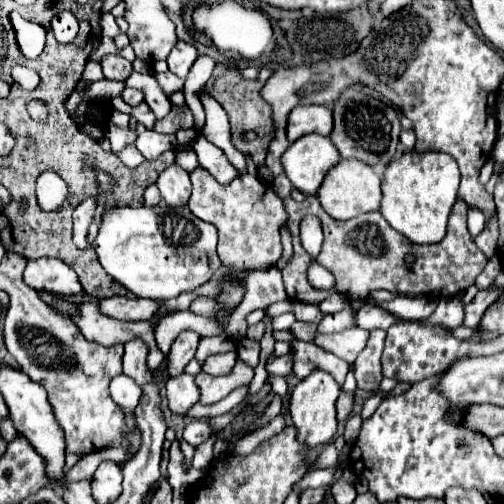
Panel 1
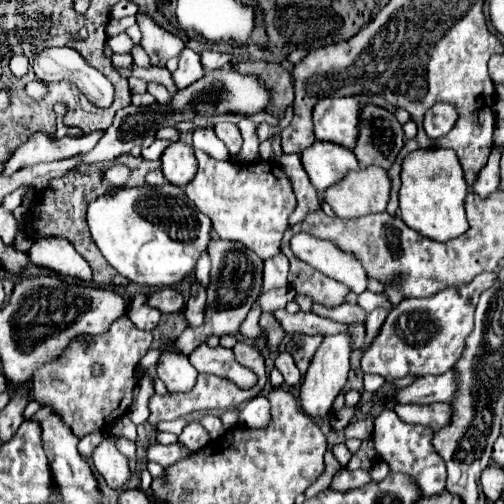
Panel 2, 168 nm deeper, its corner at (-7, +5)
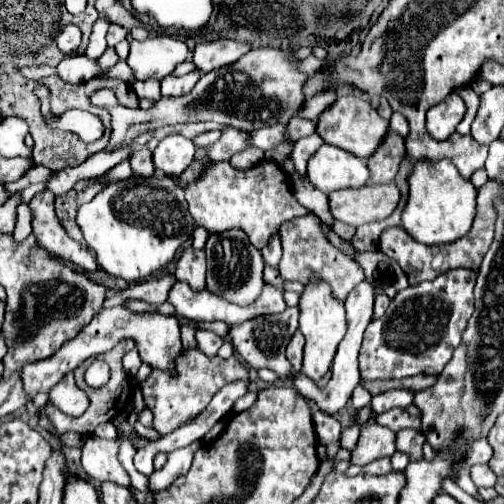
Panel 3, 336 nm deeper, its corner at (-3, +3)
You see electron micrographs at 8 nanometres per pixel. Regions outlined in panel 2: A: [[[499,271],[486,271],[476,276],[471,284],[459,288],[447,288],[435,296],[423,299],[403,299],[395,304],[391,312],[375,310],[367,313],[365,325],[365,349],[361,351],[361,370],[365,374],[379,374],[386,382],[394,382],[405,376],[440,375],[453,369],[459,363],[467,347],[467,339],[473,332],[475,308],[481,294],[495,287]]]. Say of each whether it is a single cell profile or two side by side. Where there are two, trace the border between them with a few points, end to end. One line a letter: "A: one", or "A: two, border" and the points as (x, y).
A: two, border (388, 312), (378, 334), (366, 349)

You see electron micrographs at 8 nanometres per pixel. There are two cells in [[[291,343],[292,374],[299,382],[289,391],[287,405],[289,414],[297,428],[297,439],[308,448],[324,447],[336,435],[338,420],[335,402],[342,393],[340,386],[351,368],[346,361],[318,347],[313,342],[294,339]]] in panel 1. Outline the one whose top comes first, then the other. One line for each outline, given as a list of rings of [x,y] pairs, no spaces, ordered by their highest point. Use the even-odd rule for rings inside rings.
[[[294,339],[291,343],[292,354],[292,374],[297,379],[305,379],[308,375],[312,374],[314,369],[323,369],[331,374],[335,381],[342,386],[345,382],[345,375],[351,368],[346,361],[341,360],[333,353],[329,353],[318,347],[313,342],[308,342],[300,339]]]
[[[314,369],[312,374],[299,380],[289,391],[287,398],[289,414],[294,428],[297,428],[297,439],[301,444],[306,444],[308,448],[316,448],[331,443],[338,428],[335,402],[340,393],[342,391],[335,378],[323,369]]]

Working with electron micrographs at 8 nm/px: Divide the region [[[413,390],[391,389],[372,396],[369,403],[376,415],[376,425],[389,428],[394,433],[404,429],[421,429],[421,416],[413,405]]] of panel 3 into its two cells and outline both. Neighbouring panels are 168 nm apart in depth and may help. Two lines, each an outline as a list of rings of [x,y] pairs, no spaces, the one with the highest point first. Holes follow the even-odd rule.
[[[391,389],[377,396],[372,396],[369,403],[375,415],[382,414],[390,409],[405,408],[413,405],[413,390]]]
[[[414,405],[390,409],[375,417],[376,425],[389,428],[394,433],[404,429],[421,429],[421,416]]]

